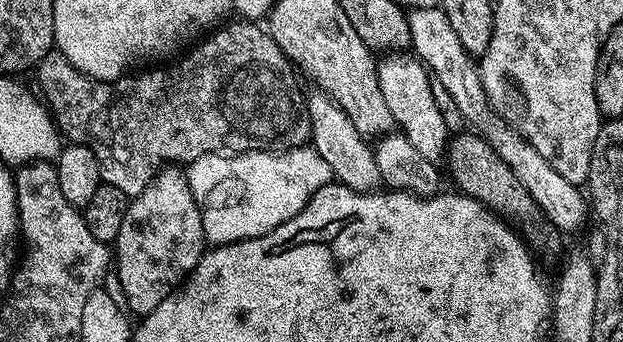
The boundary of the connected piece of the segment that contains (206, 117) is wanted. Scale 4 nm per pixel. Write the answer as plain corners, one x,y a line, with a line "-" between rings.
235,19
232,25
226,25
216,28
208,41
200,40
192,53
184,52
176,65
151,67
148,73
124,75
117,81
93,79
77,71
57,51
39,60
33,76
39,80
38,92
55,128
68,142
91,146
99,160
104,185
117,187
117,191
130,199
145,191
155,174
168,163
190,163
206,153
263,151
263,137
271,137
283,129
285,115
281,113
287,109
289,87
297,80
293,63
266,28
258,29
255,26
258,24
247,19

